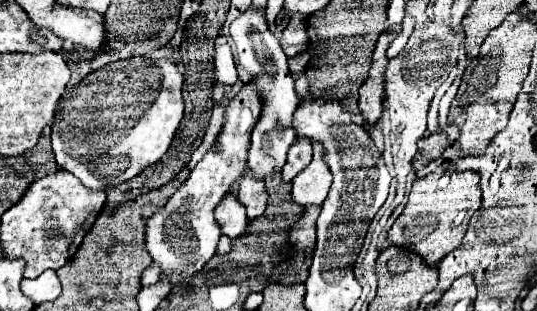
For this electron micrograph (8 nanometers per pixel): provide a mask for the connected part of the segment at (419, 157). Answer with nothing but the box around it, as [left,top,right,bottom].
[413,132,447,170]

